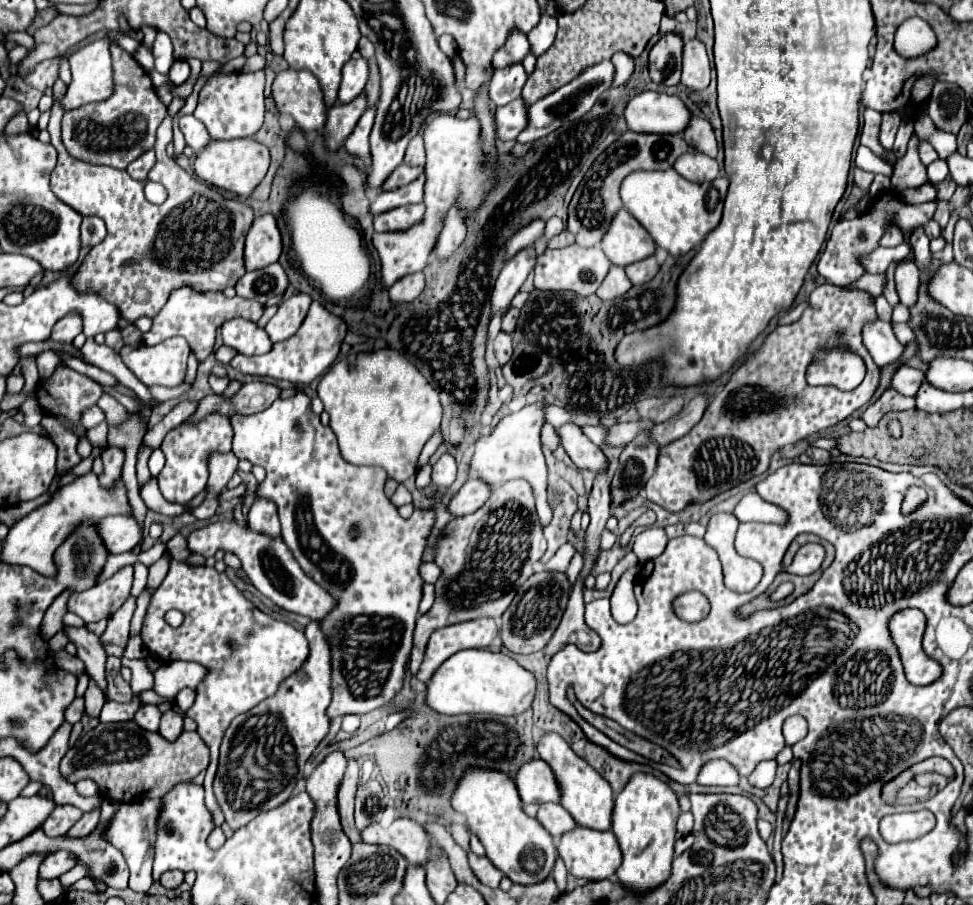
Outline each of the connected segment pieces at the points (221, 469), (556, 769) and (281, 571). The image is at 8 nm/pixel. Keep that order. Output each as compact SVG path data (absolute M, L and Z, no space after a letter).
M212 452L208 458L209 478L206 485L206 498L202 500L200 506L190 508L190 514L194 514L200 520L214 516L218 508L218 494L223 491L236 470L238 470L238 458L232 452L228 454Z
M554 732L544 734L536 748L538 748L538 756L546 764L550 764L550 768L560 784L558 786L560 788L560 804L570 812L570 816L576 820L576 824L594 828L594 830L610 830L612 808L614 808L614 794L612 794L610 784L606 780L602 780L602 776L594 768L590 768L590 764L586 764L586 760L576 756L572 752L572 748L568 746L568 742Z
M224 518L218 522L208 524L206 528L198 528L190 532L188 536L188 548L204 558L214 556L218 550L232 552L240 558L242 568L246 570L252 584L270 598L278 608L286 612L294 612L300 616L308 616L310 620L322 620L322 616L330 614L330 610L336 608L334 596L330 596L324 588L320 588L310 576L304 574L300 564L294 560L292 552L286 548L284 540L262 536L260 532L254 532L248 528L248 524L240 524L234 518Z

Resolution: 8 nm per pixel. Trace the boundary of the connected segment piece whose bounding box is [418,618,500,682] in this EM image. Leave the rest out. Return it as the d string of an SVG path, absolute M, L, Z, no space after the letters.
M478 618L454 626L440 628L432 634L426 648L424 662L418 670L418 680L428 682L436 668L452 654L466 648L488 648L498 636L498 622L494 618Z

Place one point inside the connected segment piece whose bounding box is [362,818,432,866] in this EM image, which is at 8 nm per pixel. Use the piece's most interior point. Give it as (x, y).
(408, 837)

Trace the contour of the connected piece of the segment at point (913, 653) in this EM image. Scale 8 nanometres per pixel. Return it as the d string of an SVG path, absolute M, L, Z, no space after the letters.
M896 618L890 622L890 634L900 650L906 678L912 684L928 686L938 680L938 676L942 676L942 666L924 654L922 642L910 642L910 636L902 636L902 630L896 630Z

